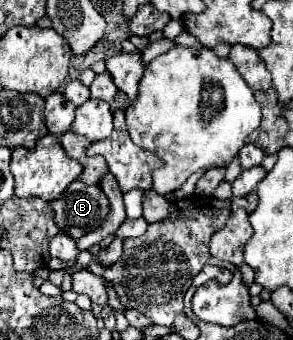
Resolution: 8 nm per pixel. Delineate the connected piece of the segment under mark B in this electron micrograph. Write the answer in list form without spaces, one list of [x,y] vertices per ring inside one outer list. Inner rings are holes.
[[[80,179],[70,183],[62,197],[52,201],[50,207],[54,211],[54,223],[72,239],[80,239],[96,229],[108,215],[108,199],[102,189],[88,187]]]

